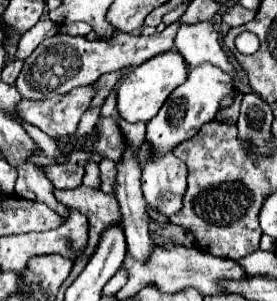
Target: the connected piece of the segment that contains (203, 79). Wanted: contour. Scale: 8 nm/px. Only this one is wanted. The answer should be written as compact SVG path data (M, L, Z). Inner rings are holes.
M201 64L201 68L189 68L185 84L181 84L181 88L175 88L169 100L157 112L157 116L147 122L145 142L151 148L151 160L159 160L165 154L173 152L173 148L179 146L181 142L191 140L205 122L211 122L215 118L223 98L227 98L233 90L235 90L233 80L229 80L229 76L225 76L225 72L221 72L219 68L213 68L213 64Z

